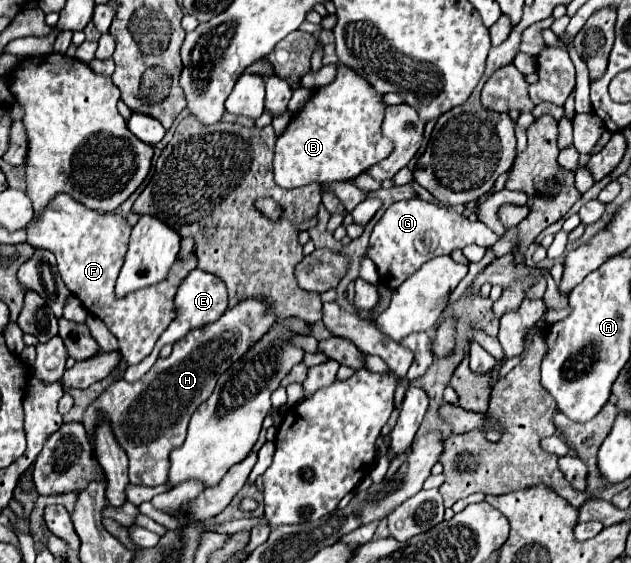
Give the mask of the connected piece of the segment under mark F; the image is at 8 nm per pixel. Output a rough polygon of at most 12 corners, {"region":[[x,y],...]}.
{"region":[[58,194],[26,226],[128,364],[176,318],[194,254],[118,300],[130,226]]}

